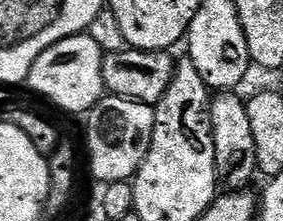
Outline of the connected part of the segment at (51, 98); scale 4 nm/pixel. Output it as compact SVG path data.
M86 33L65 37L57 41L57 45L45 49L41 57L37 57L31 72L27 75L26 86L32 87L37 94L44 95L49 102L56 103L61 110L72 111L73 114L82 116L104 98L104 54L101 45L97 45L97 41L93 41L93 37Z

